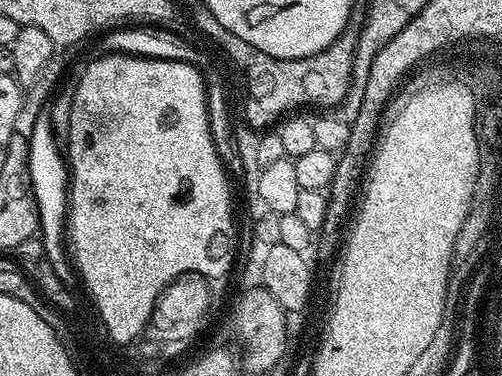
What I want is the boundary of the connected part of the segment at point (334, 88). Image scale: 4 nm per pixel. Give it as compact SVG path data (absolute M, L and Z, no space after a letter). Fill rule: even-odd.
M359 20L349 21L342 35L334 43L330 43L330 47L318 51L318 55L310 55L297 61L280 61L265 53L256 53L246 65L246 85L252 88L252 97L256 97L256 101L252 101L252 105L242 105L243 120L256 121L252 128L264 131L271 126L268 125L271 121L276 123L293 111L304 111L307 105L320 109L316 111L328 111L340 105L350 89L361 26Z

